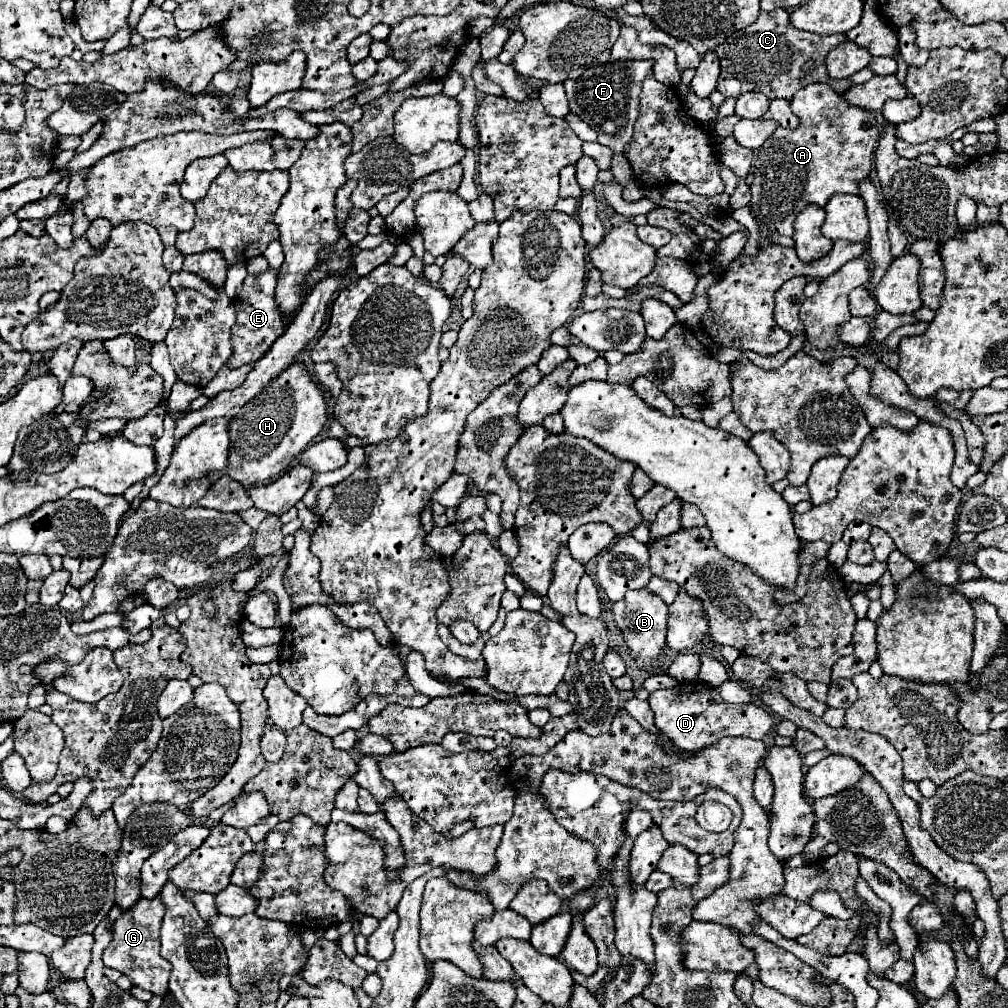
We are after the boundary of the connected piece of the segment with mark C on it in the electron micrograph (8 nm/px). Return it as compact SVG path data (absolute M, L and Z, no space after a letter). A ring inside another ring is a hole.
M775 9L775 11L761 11L757 21L741 31L735 31L729 35L717 49L715 53L721 59L721 75L717 79L717 89L725 97L739 97L747 91L759 91L765 93L769 99L787 99L811 85L811 83L829 83L835 91L845 93L853 83L851 79L831 79L827 75L827 69L823 67L823 59L827 53L839 43L845 43L847 35L815 35L807 31L799 31L789 23L789 13L785 9ZM813 59L815 69L801 77L801 67L805 61Z

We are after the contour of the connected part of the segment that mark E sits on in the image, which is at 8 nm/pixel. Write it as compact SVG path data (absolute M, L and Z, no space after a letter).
M267 269L259 275L247 275L247 279L243 281L243 289L239 293L239 299L235 301L237 321L231 331L233 355L227 363L227 367L235 369L235 367L249 365L249 363L255 363L257 359L261 359L271 349L271 343L275 343L275 339L279 335L283 335L285 327L289 325L289 319L293 315L283 315L279 311L279 307L275 303L275 283L277 283L275 269Z

